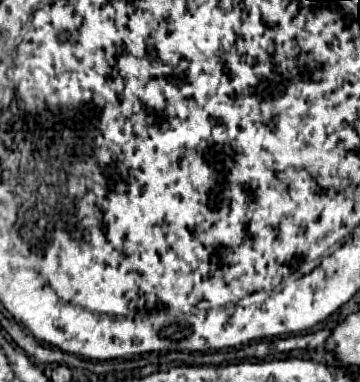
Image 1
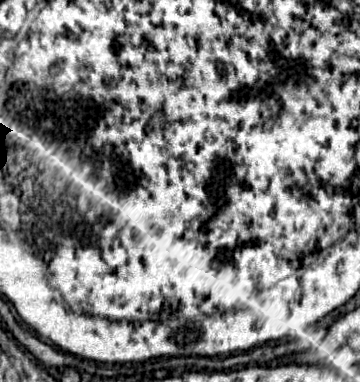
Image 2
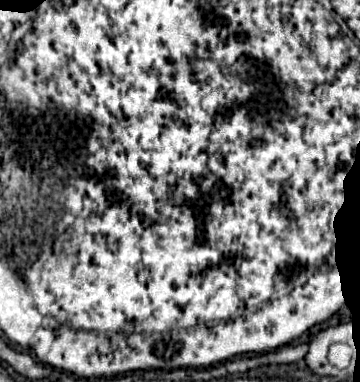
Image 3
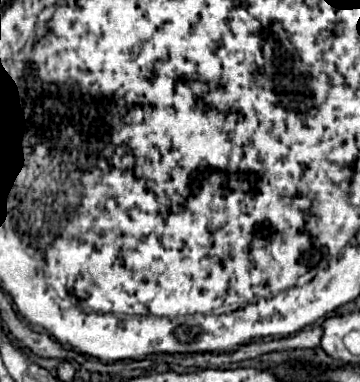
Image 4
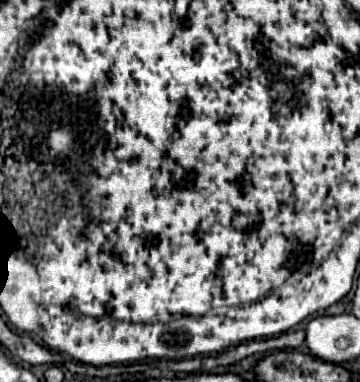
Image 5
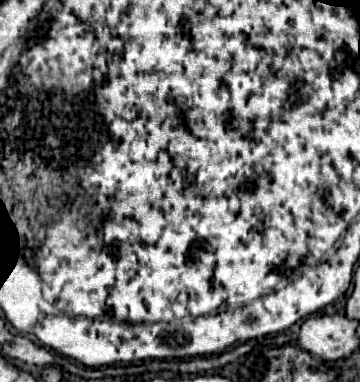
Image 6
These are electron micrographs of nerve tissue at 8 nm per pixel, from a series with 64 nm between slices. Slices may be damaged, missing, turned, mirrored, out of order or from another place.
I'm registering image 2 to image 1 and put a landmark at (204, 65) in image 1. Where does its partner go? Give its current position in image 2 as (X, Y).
(206, 62)

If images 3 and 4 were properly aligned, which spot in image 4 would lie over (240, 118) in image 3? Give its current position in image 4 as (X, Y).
(265, 103)

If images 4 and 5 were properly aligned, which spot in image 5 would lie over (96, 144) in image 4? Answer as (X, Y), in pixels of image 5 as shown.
(83, 148)

